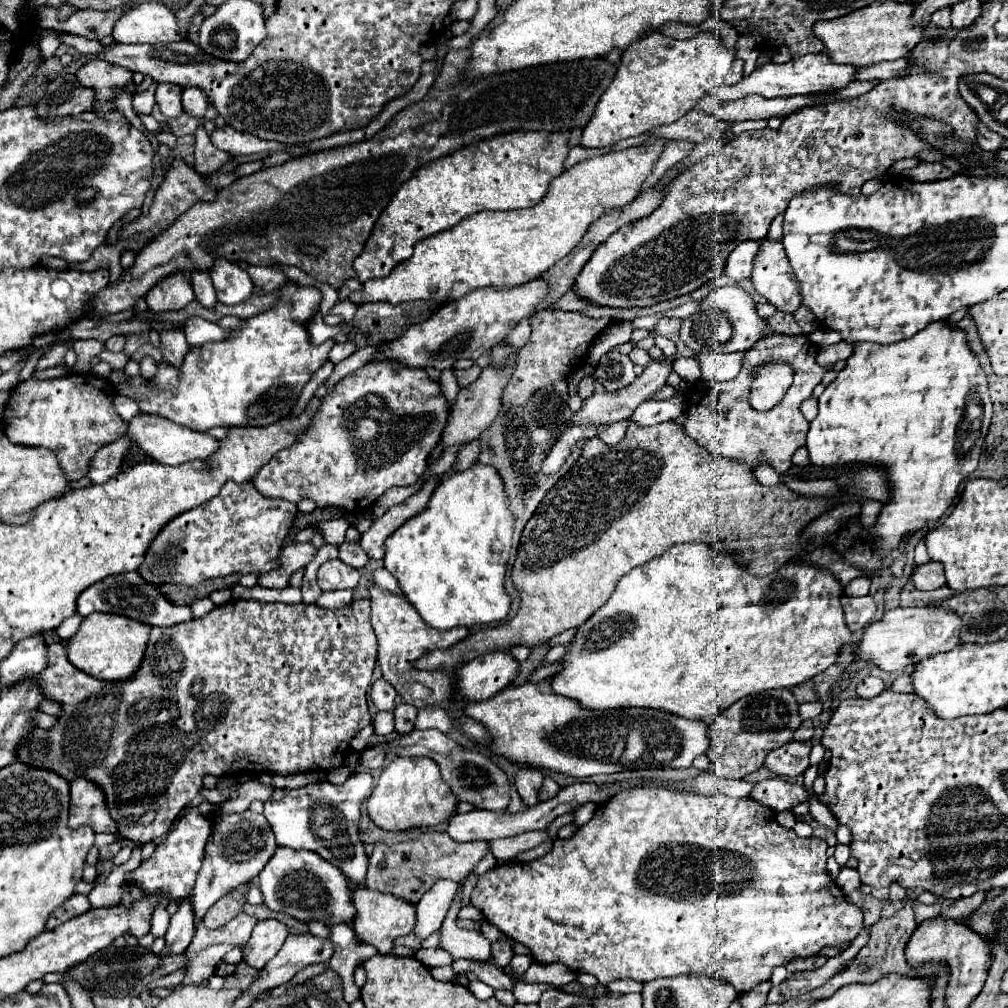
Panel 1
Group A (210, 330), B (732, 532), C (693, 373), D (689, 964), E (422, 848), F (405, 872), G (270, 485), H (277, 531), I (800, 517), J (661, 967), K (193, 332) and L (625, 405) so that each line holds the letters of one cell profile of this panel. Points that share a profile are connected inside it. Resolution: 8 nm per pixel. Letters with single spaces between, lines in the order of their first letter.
A K
B I
C
D J
E F
G
H
L

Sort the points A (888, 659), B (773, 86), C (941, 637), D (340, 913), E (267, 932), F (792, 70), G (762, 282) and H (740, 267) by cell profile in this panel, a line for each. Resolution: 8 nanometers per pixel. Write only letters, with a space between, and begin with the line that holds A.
A C
B F
D
E
G
H

